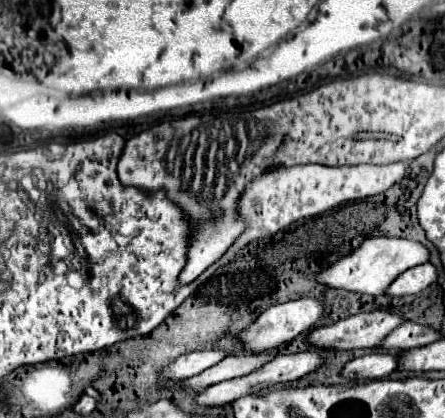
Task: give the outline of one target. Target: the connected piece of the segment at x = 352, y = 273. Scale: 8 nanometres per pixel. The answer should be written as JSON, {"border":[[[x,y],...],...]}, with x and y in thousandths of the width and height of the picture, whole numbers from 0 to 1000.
{"border":[[[831,567],[831,572],[813,577],[809,591],[800,591],[782,610],[764,615],[760,624],[751,624],[742,639],[715,648],[706,658],[706,667],[728,687],[849,711],[863,701],[867,682],[876,682],[876,672],[885,672],[885,663],[894,663],[903,648],[948,634],[957,624],[962,624],[962,596],[935,577],[876,572],[876,567]]]}

